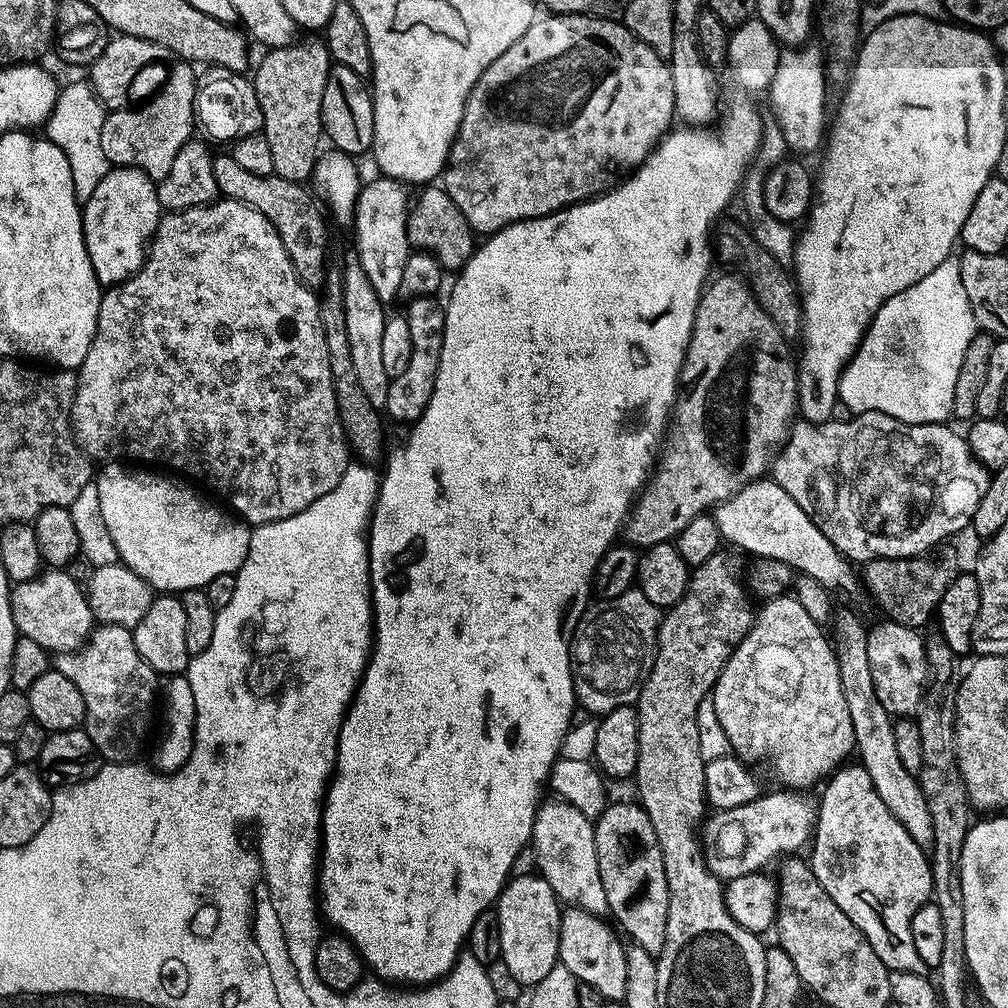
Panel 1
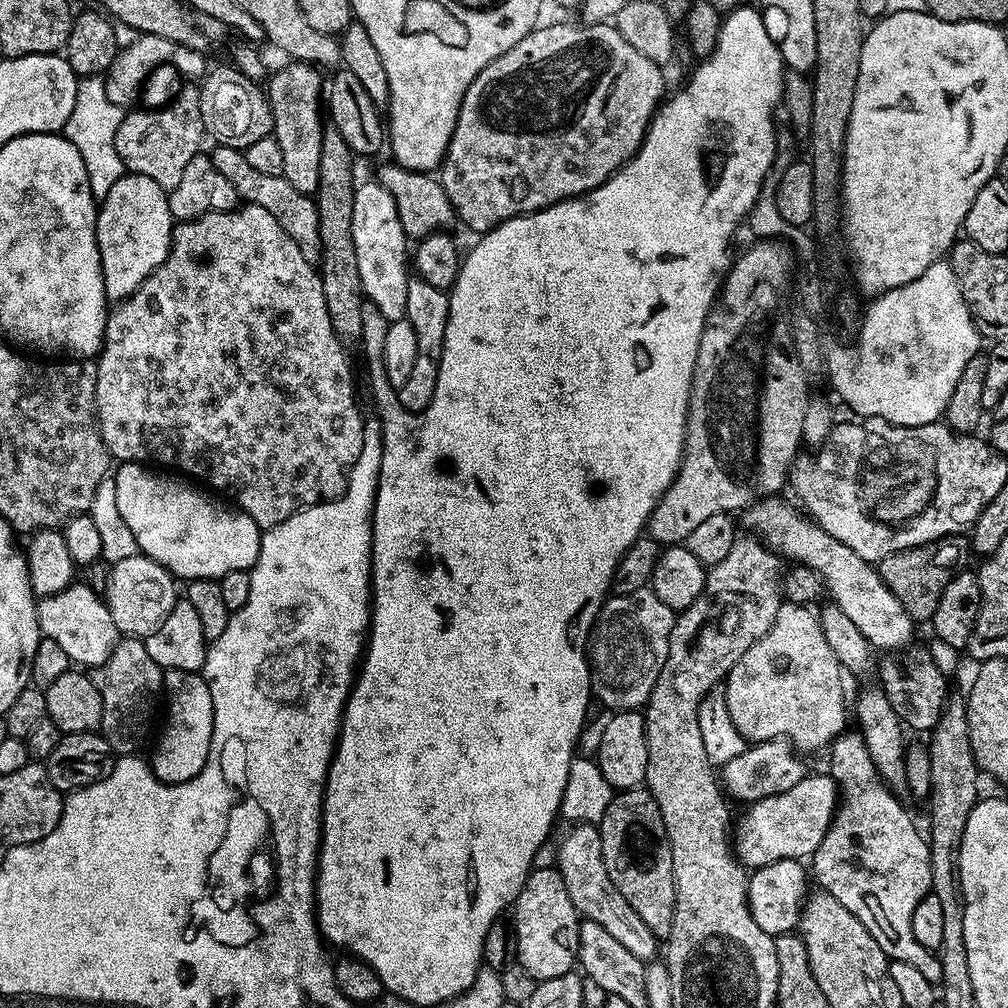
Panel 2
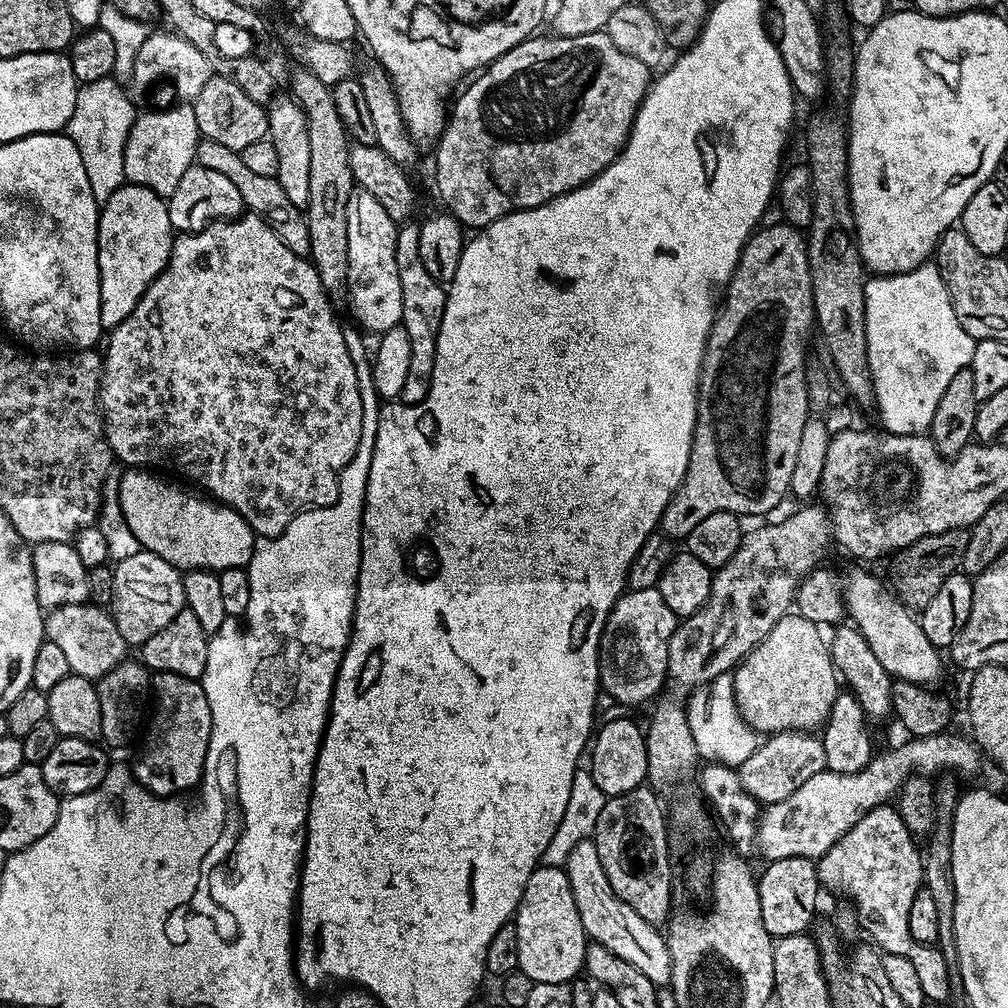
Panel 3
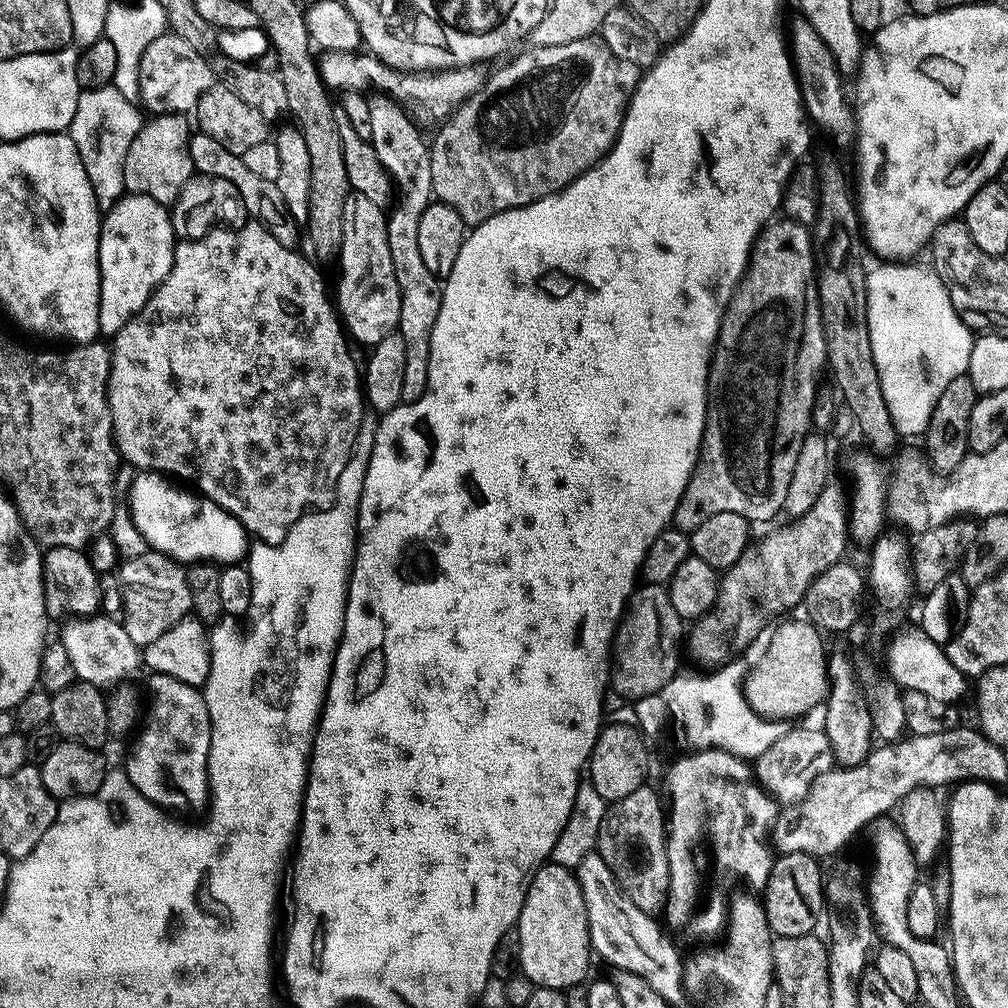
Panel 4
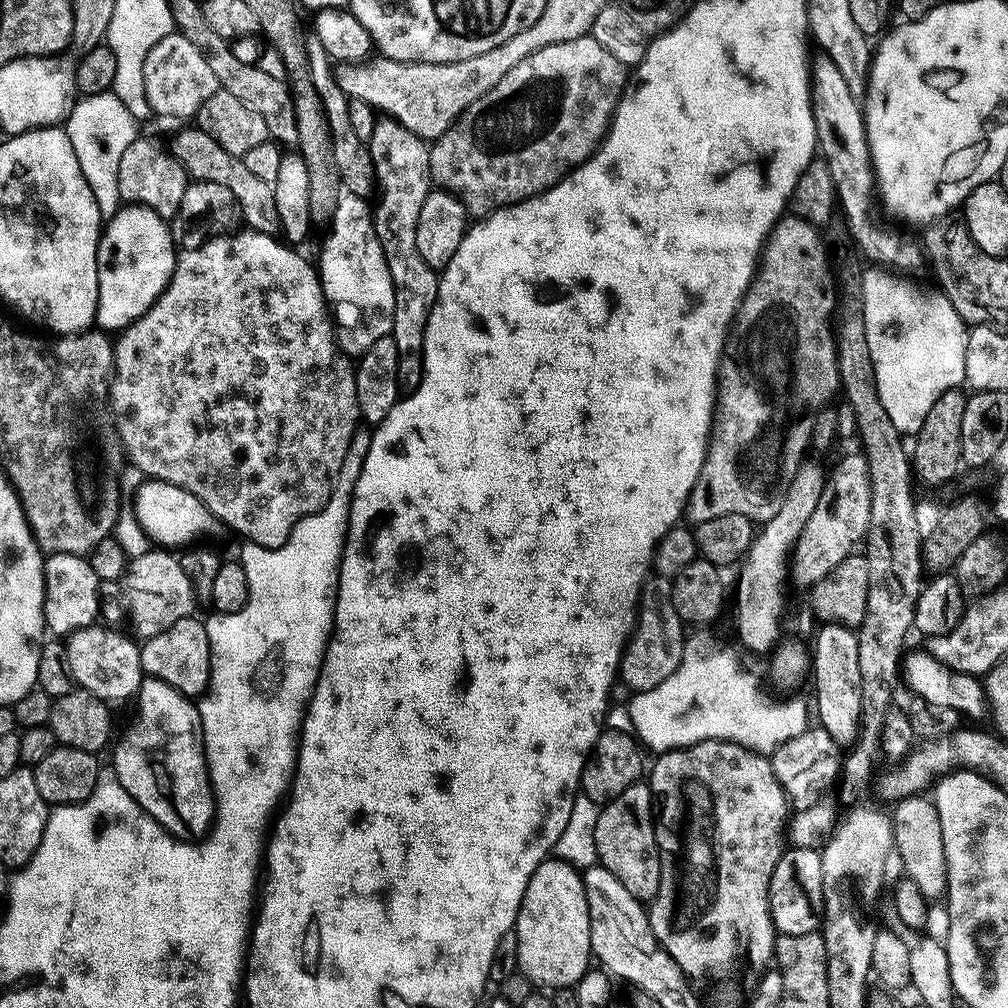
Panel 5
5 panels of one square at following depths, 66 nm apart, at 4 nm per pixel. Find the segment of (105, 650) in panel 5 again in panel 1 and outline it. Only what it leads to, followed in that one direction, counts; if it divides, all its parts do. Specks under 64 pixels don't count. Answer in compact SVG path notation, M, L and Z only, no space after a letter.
M44 570L33 580L21 580L11 589L12 617L16 623L16 630L20 636L34 638L49 653L74 652L92 634L94 617L85 589L76 584L64 570Z

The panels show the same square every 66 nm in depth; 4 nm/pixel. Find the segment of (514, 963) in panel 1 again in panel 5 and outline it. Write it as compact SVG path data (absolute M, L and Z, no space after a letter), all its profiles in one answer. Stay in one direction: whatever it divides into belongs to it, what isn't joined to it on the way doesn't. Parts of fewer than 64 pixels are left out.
M549 858L530 874L514 931L518 942L519 971L533 985L544 990L572 988L587 974L593 959L590 910L583 875L574 865L559 858Z

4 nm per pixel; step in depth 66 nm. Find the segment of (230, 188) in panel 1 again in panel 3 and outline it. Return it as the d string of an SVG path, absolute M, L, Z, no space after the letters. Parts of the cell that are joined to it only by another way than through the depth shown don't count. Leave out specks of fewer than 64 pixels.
M201 139L197 144L195 163L206 166L206 170L214 170L217 174L230 178L230 182L238 186L238 194L242 194L245 209L249 213L262 214L264 219L271 224L272 229L283 238L287 248L294 250L294 254L305 258L310 257L310 234L305 213L296 208L294 202L290 202L290 198L286 198L286 190L282 190L275 176L254 174L248 169L246 162L242 162L239 152L230 150L230 146L222 146L222 142L213 140Z

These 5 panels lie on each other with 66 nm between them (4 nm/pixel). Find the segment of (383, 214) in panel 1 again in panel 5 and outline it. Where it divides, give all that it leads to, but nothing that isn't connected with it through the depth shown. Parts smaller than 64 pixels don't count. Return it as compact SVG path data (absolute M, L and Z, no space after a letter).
M341 187L338 194L338 206L334 210L328 237L320 248L318 275L324 291L324 303L330 309L335 324L336 343L341 352L352 358L359 358L378 338L391 336L394 322L394 282L386 266L386 254L382 254L382 242L378 242L376 222L370 204L364 196L354 194L348 188Z

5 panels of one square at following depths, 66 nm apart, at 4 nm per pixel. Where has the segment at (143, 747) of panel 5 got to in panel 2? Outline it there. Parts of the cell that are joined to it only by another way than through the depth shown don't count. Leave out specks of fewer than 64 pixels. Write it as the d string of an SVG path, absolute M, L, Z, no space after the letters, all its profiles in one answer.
M167 669L162 676L162 700L168 705L164 708L160 737L152 748L150 771L163 784L181 784L192 780L200 772L207 756L211 736L211 704L207 684L195 672Z

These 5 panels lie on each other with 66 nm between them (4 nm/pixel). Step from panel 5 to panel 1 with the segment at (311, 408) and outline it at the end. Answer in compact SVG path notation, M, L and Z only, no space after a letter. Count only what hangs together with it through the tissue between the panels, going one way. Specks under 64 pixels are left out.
M227 198L217 199L210 204L203 204L197 208L187 208L181 212L164 212L160 218L160 225L157 226L155 234L152 236L152 242L148 246L148 255L144 257L144 265L133 274L128 280L120 284L113 284L101 295L100 309L98 310L98 326L94 334L94 342L90 342L90 350L86 358L80 363L78 375L76 378L76 397L72 403L72 434L77 444L84 450L85 456L97 458L96 456L105 456L103 459L108 462L120 462L125 458L123 456L133 456L133 461L143 462L148 466L160 466L156 464L169 464L172 468L184 468L188 476L193 476L196 480L201 480L204 484L209 484L220 496L225 496L232 505L231 511L235 515L243 518L249 525L269 524L290 518L306 506L313 504L322 494L330 494L342 482L342 474L350 463L350 449L348 440L344 434L343 422L340 421L339 408L336 405L335 386L331 378L330 358L327 356L326 338L323 334L322 322L319 320L320 302L317 293L296 276L294 266L290 262L290 254L278 234L278 230L271 222L267 220L258 210L246 206L237 200Z

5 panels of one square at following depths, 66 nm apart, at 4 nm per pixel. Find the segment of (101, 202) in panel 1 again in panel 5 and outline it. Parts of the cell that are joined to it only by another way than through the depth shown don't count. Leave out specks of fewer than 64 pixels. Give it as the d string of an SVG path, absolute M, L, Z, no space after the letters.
M140 204L121 207L103 225L100 245L96 248L98 306L95 323L104 330L123 330L146 314L167 288L177 255L172 229L163 217Z

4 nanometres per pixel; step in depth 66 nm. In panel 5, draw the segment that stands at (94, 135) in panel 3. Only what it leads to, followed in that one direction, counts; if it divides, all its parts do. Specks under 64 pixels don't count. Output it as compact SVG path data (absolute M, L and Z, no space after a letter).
M113 91L77 99L67 113L66 131L70 138L70 146L74 146L78 166L90 190L94 190L94 202L98 202L101 217L111 218L122 207L118 194L118 166L122 162L126 146L138 139L136 128L138 121L130 114L130 110L126 110L126 106L122 106L122 102Z

